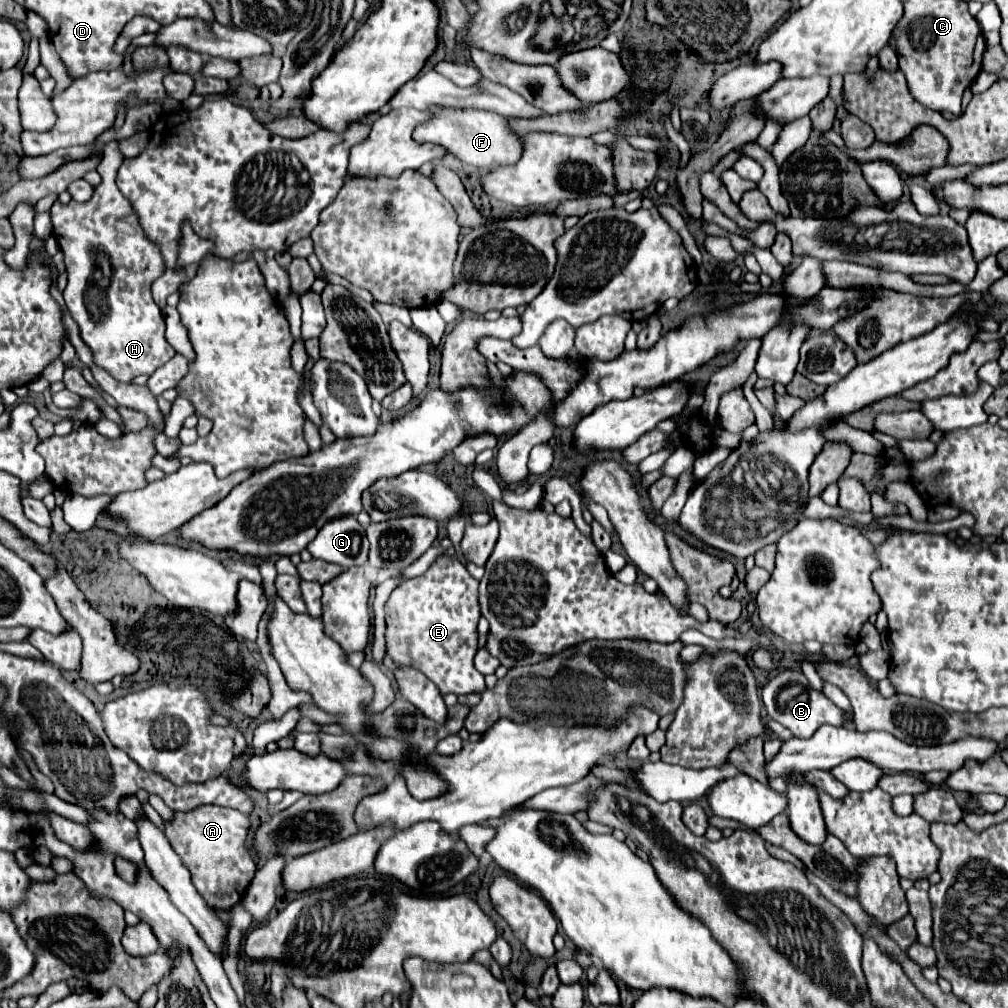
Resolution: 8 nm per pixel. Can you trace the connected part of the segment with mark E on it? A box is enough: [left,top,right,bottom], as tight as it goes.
[385,555,485,695]

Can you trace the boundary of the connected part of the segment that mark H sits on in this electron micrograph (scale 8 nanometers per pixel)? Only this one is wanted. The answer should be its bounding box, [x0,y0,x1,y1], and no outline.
[51,141,175,383]

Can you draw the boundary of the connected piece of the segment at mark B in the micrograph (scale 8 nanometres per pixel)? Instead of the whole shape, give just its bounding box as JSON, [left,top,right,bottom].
[761,669,849,739]

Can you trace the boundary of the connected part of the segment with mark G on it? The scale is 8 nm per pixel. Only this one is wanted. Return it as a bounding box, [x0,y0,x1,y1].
[307,517,369,569]

